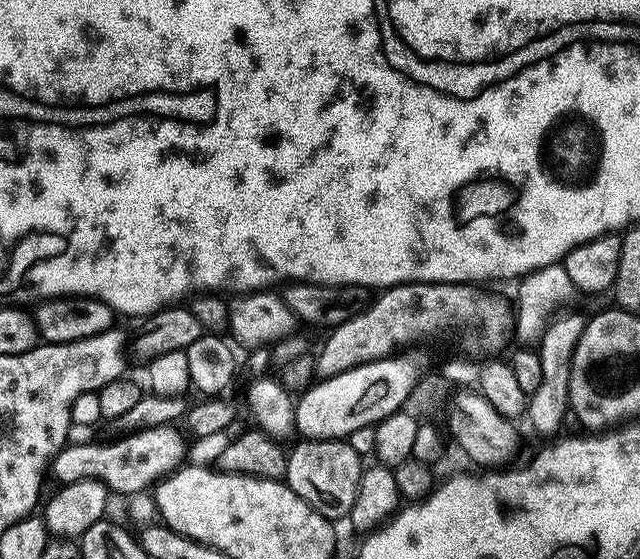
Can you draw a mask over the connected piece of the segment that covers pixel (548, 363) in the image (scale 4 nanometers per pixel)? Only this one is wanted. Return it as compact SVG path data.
M568 315L564 319L555 318L553 322L547 326L546 330L542 332L540 342L537 344L536 350L540 357L540 370L543 371L544 377L540 383L539 388L536 389L534 395L529 396L528 406L526 408L525 418L530 419L530 423L534 426L534 431L538 435L554 435L557 436L558 430L562 427L562 422L565 421L566 415L568 419L568 412L570 411L570 366L572 365L572 357L576 345L582 336L582 330L586 327L587 320L581 319L578 315Z

